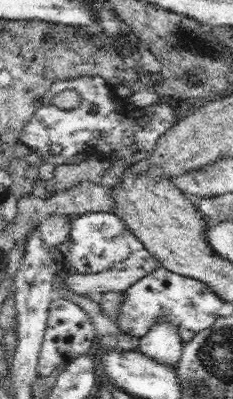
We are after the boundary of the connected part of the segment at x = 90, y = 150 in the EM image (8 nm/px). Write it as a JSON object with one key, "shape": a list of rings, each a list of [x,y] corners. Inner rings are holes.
{"shape":[[[84,75],[66,80],[57,80],[44,95],[44,104],[25,124],[23,131],[20,133],[20,141],[23,141],[33,151],[37,150],[41,155],[40,160],[49,161],[55,164],[56,167],[69,164],[69,161],[73,161],[73,157],[79,159],[79,155],[81,157],[87,156],[87,158],[97,156],[99,160],[109,161],[110,167],[113,161],[121,161],[119,165],[123,165],[123,168],[126,169],[132,168],[138,161],[149,160],[155,150],[157,141],[163,136],[163,133],[178,122],[175,109],[169,103],[157,104],[156,102],[144,108],[139,108],[131,104],[128,98],[114,93],[113,89],[113,85],[106,82],[101,76]],[[63,89],[75,89],[81,95],[81,105],[77,109],[63,111],[63,109],[57,109],[53,105],[51,99]],[[51,145],[59,145],[61,153],[53,153]]]}

